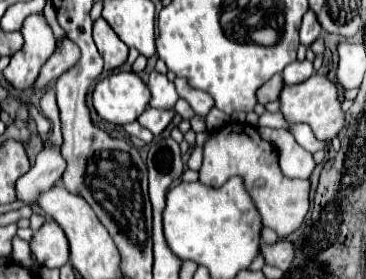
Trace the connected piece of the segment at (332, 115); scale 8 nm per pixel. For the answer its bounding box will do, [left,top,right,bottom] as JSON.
[280,73,344,141]

